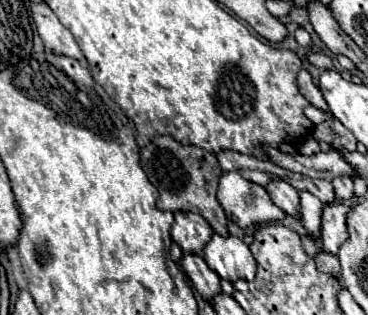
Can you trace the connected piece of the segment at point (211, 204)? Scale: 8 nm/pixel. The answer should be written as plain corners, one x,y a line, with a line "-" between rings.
158,135
148,145
144,145
140,149
140,163
142,163
142,169
148,175
150,183
160,193
158,207
162,211
200,213
218,235
222,235
222,237
228,235
228,229
226,229
228,219
226,219
224,209
220,207
220,203
216,199
222,169
216,161
214,153
210,153
202,147
182,145
170,135

